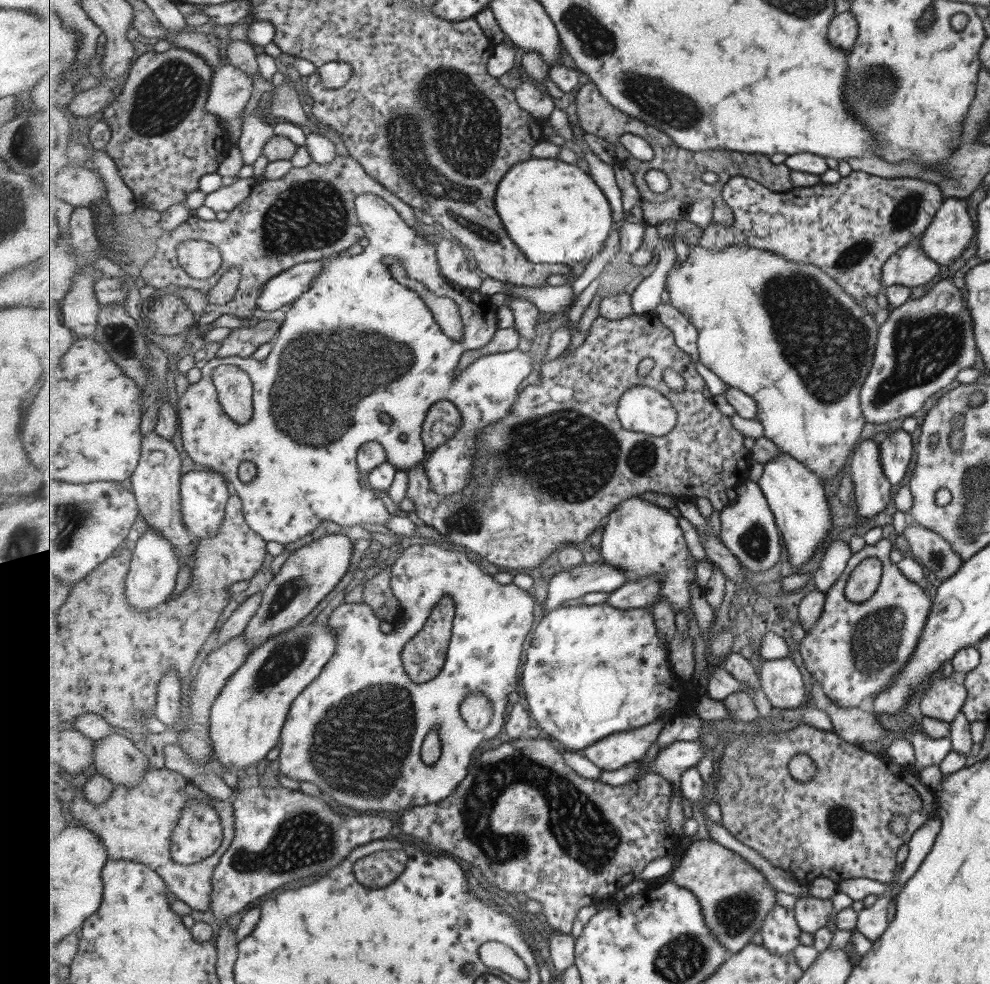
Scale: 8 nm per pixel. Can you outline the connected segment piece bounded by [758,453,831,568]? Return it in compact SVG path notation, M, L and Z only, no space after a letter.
M781 453L776 459L764 463L758 482L776 516L776 522L789 552L789 563L794 567L803 566L815 548L821 544L831 528L831 516L825 502L823 486L806 464L788 453Z

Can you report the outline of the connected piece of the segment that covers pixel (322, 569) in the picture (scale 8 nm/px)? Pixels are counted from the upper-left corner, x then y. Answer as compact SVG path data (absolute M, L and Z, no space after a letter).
M331 533L293 551L262 592L263 600L259 610L243 632L249 643L257 649L269 639L297 626L303 618L307 618L348 573L354 544L345 535Z

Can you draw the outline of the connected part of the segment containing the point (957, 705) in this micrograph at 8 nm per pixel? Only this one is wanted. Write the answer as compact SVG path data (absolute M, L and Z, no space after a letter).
M952 676L931 678L929 687L923 690L919 703L921 715L941 722L951 722L960 712L966 697L964 685L957 684Z

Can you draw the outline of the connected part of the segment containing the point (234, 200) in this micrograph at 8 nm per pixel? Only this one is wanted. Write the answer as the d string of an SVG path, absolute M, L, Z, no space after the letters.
M244 177L235 179L232 185L222 187L219 191L207 195L205 206L212 208L215 212L225 210L225 212L230 213L251 195L256 184L257 179L253 177L251 179Z

